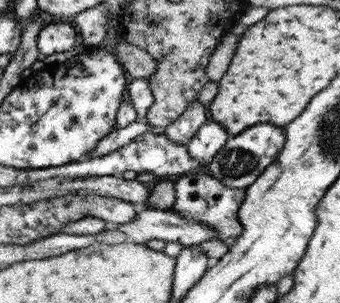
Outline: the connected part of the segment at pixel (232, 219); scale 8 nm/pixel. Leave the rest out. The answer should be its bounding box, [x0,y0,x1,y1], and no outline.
[170,173,246,248]

